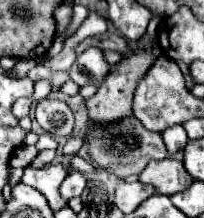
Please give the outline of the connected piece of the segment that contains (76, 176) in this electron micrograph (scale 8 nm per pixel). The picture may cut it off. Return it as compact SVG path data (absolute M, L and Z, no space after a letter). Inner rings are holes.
M71 172L71 174L63 180L63 184L61 184L59 192L61 192L61 196L63 196L63 198L71 200L71 198L79 196L79 194L85 190L85 186L87 186L85 176L83 176L81 172Z

